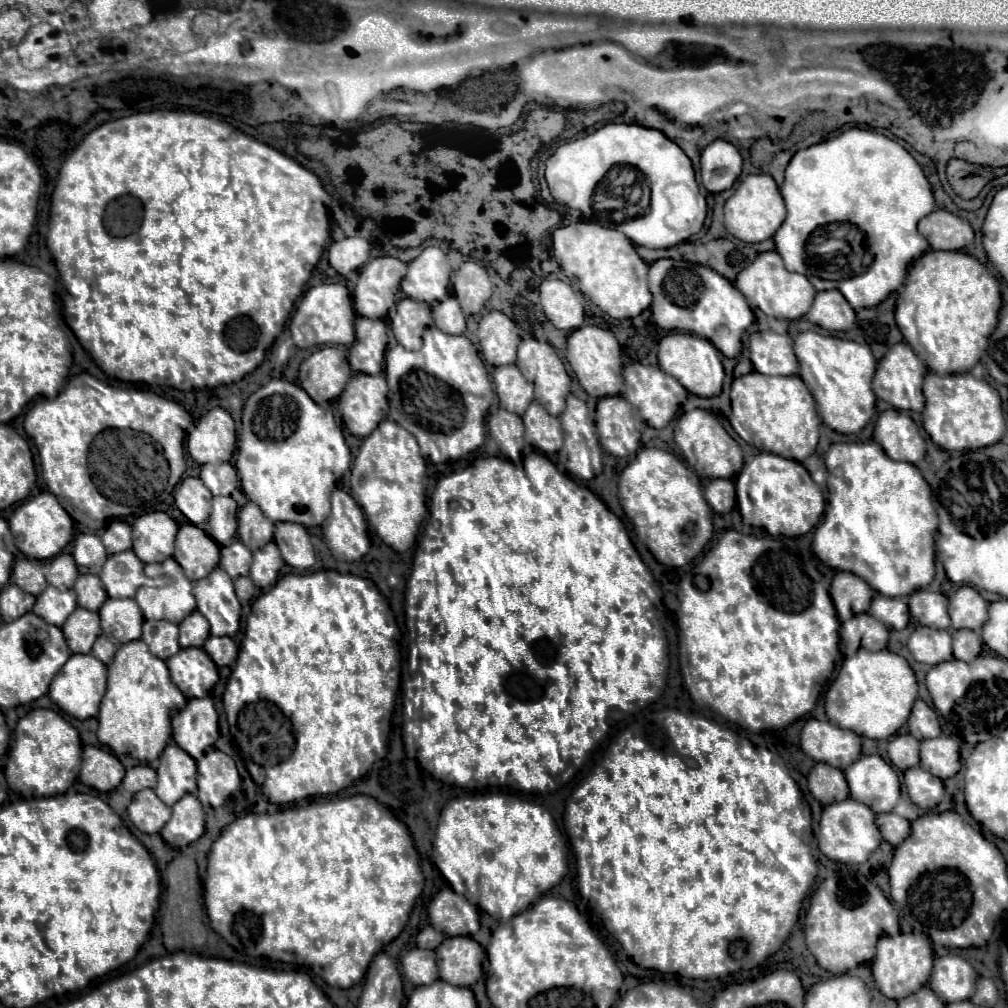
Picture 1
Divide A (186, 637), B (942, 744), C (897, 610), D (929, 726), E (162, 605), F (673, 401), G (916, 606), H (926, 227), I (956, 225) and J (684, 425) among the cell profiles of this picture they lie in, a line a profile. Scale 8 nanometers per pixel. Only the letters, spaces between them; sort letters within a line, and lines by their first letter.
A
B
C
D
E
F
G
H I
J

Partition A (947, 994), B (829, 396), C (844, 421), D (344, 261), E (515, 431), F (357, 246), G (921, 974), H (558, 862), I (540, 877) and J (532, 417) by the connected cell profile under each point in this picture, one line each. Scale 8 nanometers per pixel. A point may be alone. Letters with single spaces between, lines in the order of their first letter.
A
B C
D F
E
G
H I
J

